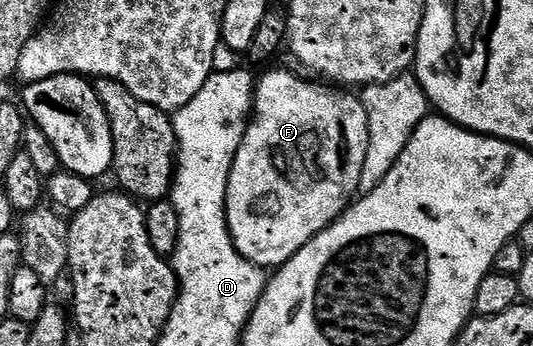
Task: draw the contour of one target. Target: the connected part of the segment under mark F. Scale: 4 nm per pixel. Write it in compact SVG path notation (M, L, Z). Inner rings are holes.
M274 69L257 78L252 110L254 122L246 130L249 144L240 153L242 194L238 197L238 209L242 214L232 225L234 246L238 248L239 255L247 257L253 265L285 265L298 249L303 249L317 233L328 228L351 208L359 192L364 159L370 149L366 109L355 94L354 97L350 94L353 92L322 85L301 81L286 69Z

